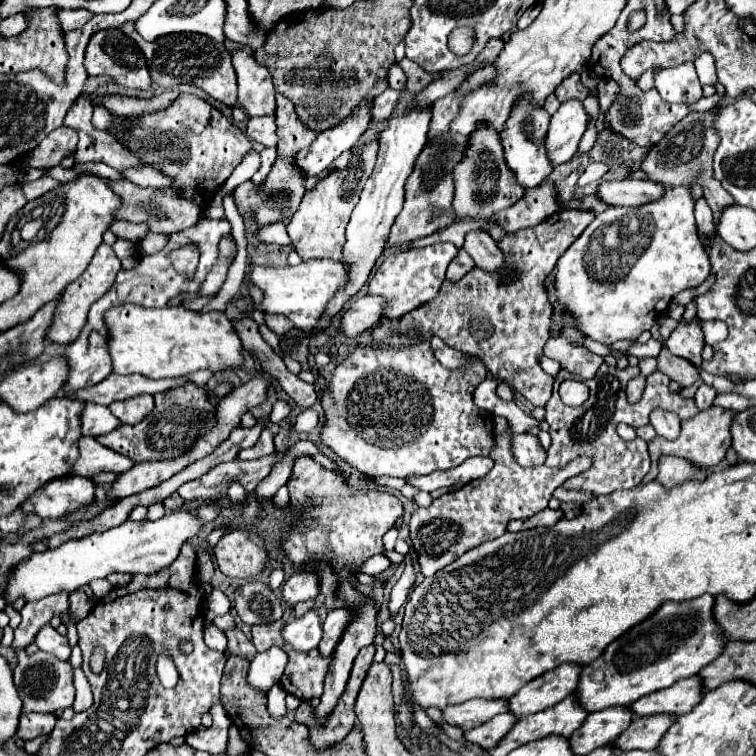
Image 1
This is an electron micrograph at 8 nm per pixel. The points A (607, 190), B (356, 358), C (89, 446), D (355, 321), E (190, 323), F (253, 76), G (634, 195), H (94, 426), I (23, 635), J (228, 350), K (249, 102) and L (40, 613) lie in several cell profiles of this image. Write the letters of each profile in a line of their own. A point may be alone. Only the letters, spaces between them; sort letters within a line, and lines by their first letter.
A G
B
C
D
E J
F K
H
I L

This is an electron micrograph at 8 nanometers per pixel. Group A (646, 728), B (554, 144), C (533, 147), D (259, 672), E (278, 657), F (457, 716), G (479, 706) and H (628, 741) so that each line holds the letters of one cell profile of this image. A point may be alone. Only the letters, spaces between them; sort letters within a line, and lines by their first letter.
A H
B
C
D E
F G

